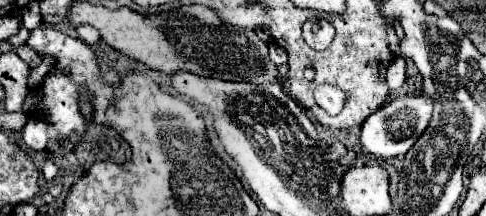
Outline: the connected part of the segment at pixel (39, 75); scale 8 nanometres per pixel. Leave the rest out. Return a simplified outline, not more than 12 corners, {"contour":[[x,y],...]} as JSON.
{"contour":[[48,56],[39,66],[31,70],[29,89],[41,85],[52,68],[54,59]]}

